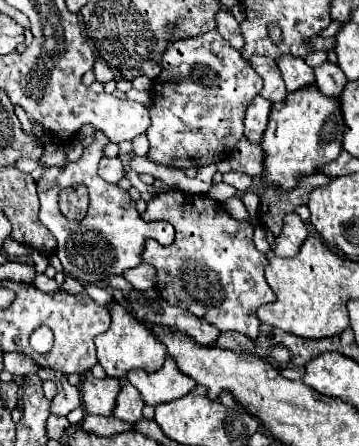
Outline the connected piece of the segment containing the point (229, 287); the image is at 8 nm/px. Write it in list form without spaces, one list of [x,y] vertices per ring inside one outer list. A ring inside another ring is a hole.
[[[178,189],[156,195],[142,217],[144,221],[168,221],[176,229],[172,245],[162,247],[154,239],[146,241],[144,261],[152,263],[158,271],[156,289],[160,297],[206,319],[222,333],[236,331],[256,339],[260,327],[256,309],[272,303],[276,297],[264,279],[268,257],[252,241],[254,227],[248,221],[230,217],[214,199],[206,195],[190,197]]]

